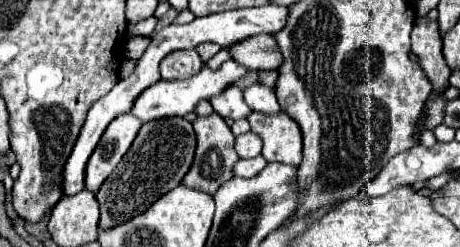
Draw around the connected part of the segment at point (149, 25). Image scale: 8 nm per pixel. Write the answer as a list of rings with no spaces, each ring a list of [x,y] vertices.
[[[147,18],[143,22],[139,22],[139,26],[129,26],[129,34],[153,34],[157,26],[157,18]]]

